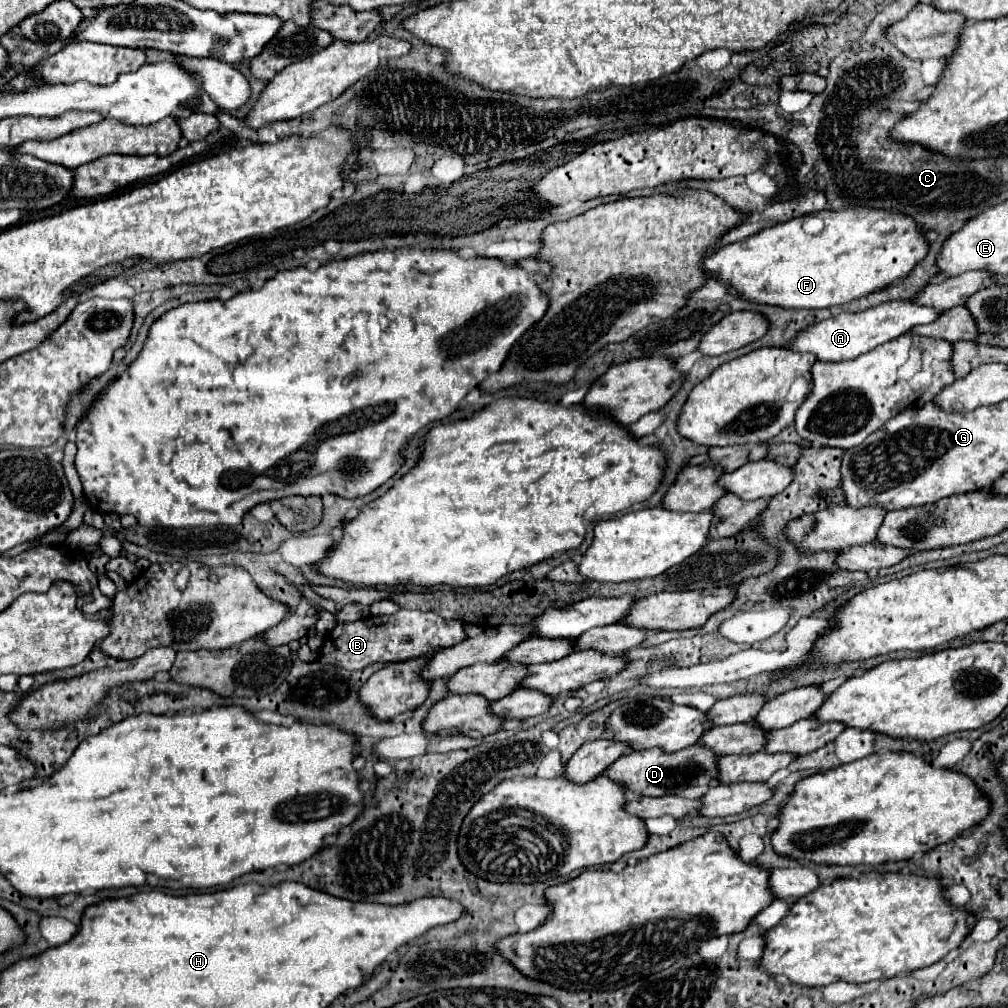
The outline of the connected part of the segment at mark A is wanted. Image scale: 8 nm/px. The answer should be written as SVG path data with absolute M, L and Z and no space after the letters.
M895 300L895 302L879 304L879 306L863 310L863 312L853 312L853 314L843 312L835 318L815 322L815 324L807 326L805 330L797 332L797 336L791 340L791 344L787 348L793 350L793 352L815 354L815 358L821 360L821 362L853 360L859 354L865 354L879 344L885 344L889 340L899 338L901 334L907 334L917 324L929 324L931 320L935 320L937 314L939 314L939 310L919 306L919 304L909 302L909 300L901 300L901 302Z

